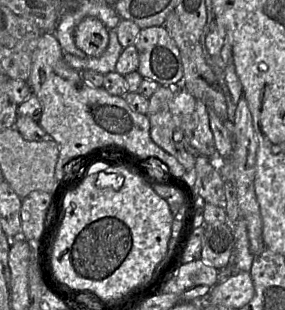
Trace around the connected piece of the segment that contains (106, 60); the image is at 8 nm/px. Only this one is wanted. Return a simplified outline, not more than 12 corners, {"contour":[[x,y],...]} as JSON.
{"contour":[[115,29],[99,57],[64,52],[68,64],[79,72],[100,74],[115,71],[123,47]]}

